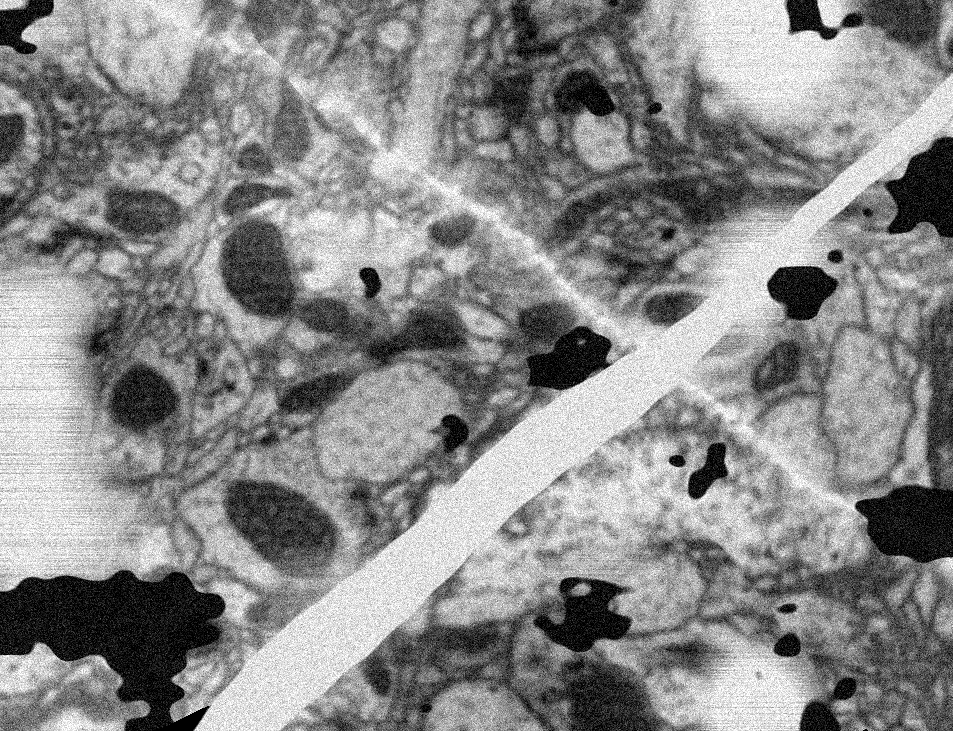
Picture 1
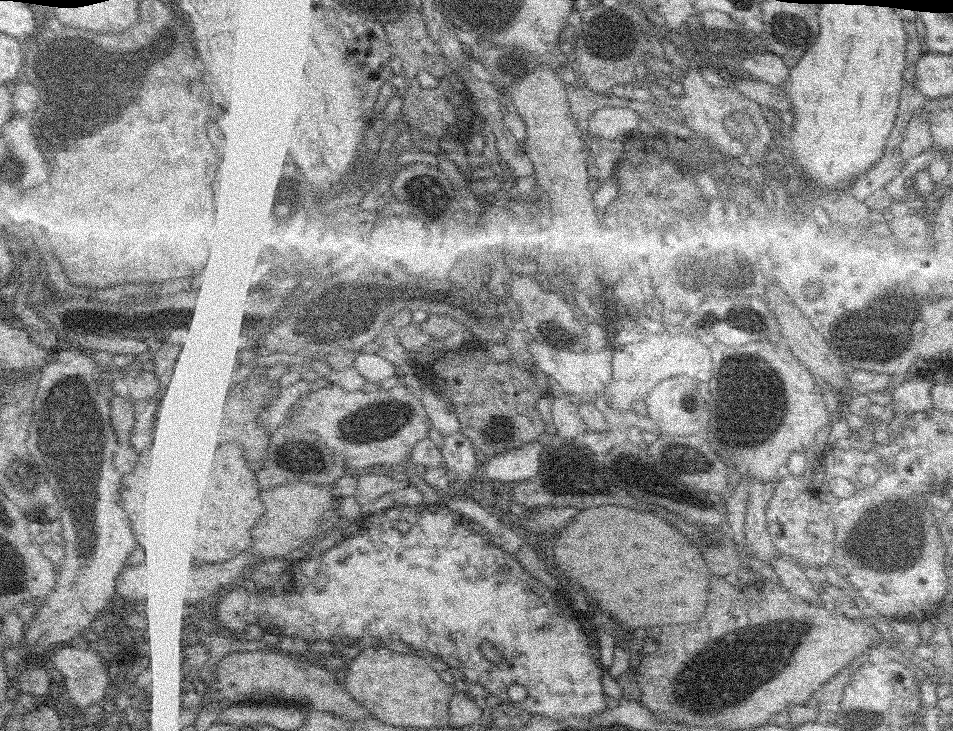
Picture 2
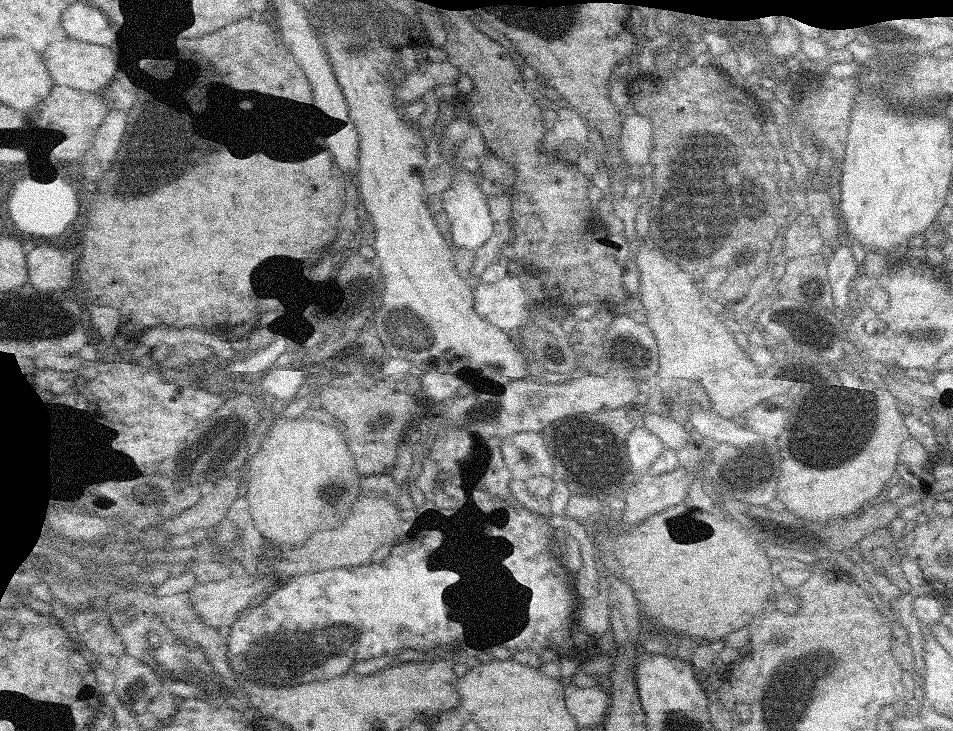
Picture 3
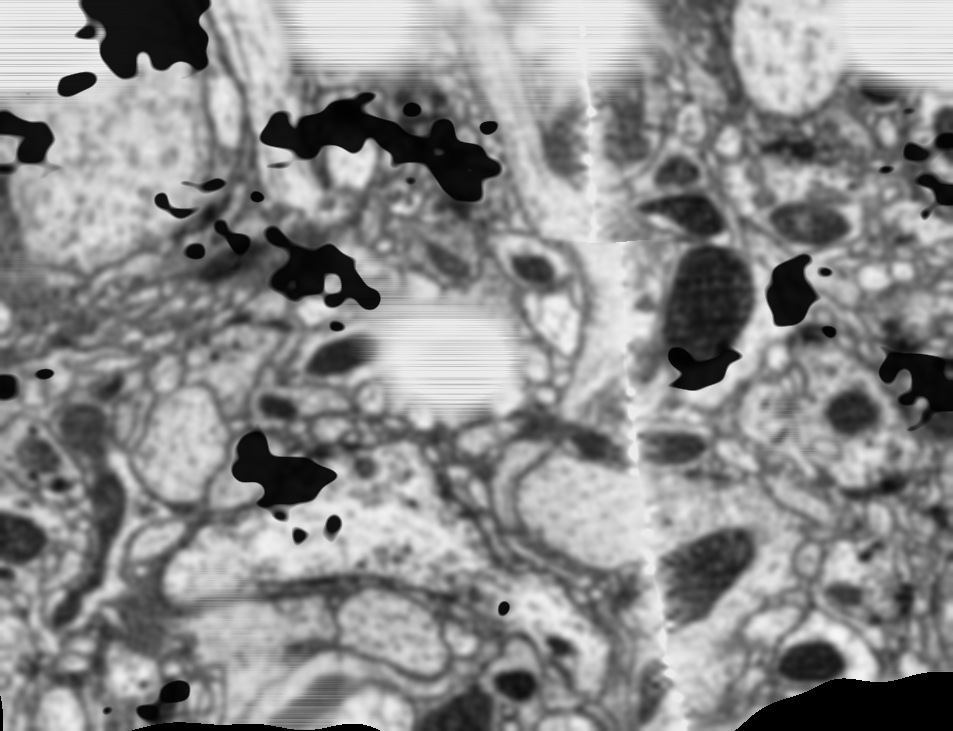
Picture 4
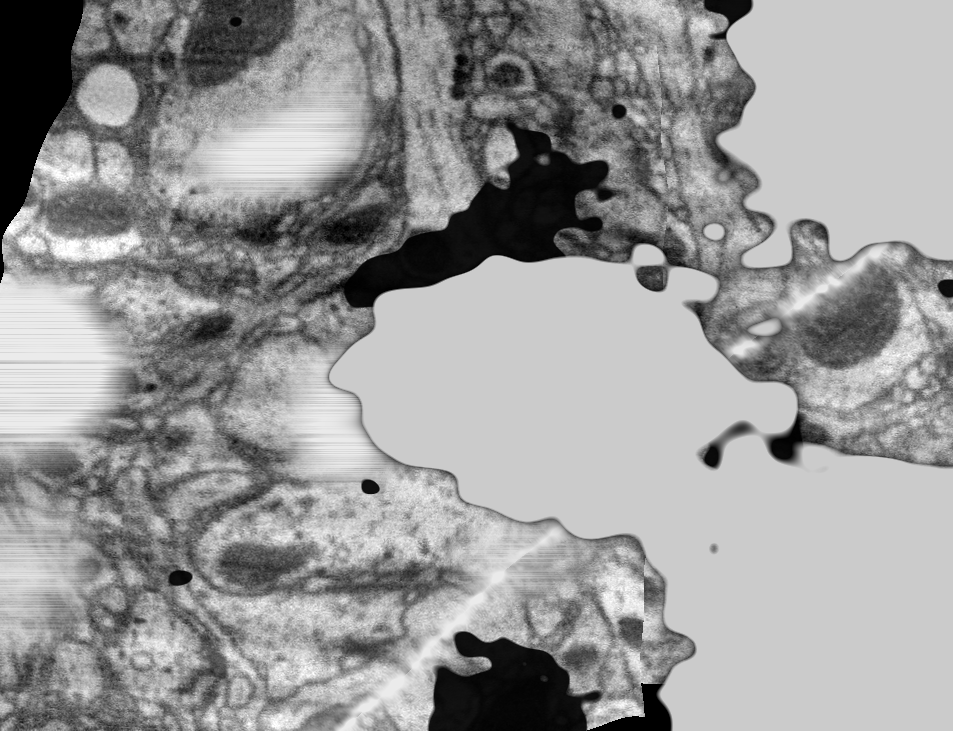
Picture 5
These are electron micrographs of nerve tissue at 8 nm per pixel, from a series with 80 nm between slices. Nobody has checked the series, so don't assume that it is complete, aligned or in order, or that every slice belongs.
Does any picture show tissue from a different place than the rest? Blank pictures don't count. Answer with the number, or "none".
none

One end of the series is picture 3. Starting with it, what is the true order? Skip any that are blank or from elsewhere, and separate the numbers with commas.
3, 5, 4, 1, 2

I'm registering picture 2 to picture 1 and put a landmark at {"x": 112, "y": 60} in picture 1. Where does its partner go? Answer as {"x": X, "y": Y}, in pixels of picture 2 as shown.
{"x": 864, "y": 158}

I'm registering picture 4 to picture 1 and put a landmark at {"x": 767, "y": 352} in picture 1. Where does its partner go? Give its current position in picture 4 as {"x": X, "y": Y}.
{"x": 278, "y": 393}

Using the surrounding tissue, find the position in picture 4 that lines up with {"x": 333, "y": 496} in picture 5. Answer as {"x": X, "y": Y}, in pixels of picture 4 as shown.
{"x": 239, "y": 523}

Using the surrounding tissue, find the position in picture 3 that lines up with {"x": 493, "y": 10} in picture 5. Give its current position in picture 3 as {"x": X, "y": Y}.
{"x": 438, "y": 87}

